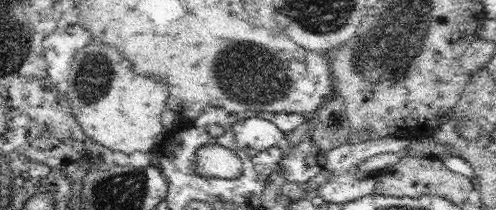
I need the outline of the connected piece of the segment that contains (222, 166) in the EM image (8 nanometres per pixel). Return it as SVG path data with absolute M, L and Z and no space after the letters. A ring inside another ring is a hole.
M218 143L198 147L195 156L196 173L206 177L233 179L244 170L237 153Z

